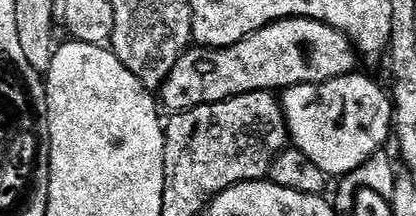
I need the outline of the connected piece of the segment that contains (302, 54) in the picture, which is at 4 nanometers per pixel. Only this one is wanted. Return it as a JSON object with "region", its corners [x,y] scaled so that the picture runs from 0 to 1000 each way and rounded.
{"region":[[[663,88],[623,144],[591,162],[548,218],[462,213],[442,236],[440,259],[416,301],[406,356],[387,407],[387,477],[404,519],[428,523],[481,495],[495,477],[529,477],[601,421],[659,421],[736,384],[786,384],[822,347],[841,347],[856,324],[858,241],[844,176],[788,106],[760,88]]]}

